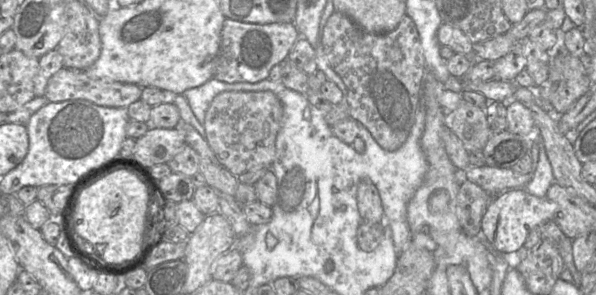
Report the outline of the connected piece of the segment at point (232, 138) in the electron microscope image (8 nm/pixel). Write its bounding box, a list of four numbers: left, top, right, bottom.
[203,91,282,176]

